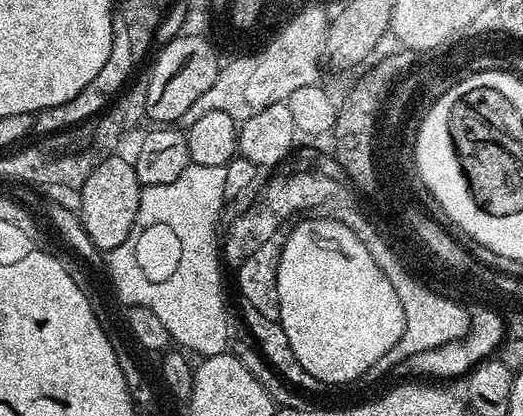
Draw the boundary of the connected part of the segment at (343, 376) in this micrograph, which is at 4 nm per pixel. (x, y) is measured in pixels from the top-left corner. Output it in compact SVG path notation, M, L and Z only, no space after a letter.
M308 222L308 226L300 226L300 230L292 234L292 242L288 242L288 250L284 250L284 262L278 262L276 271L278 272L278 300L280 301L279 322L290 340L290 348L294 348L294 356L298 358L298 364L302 364L302 368L306 368L306 372L310 372L310 376L314 376L317 383L324 385L325 382L328 386L344 386L355 378L363 379L370 367L378 364L378 360L382 360L382 356L386 356L386 352L390 352L394 344L398 344L404 331L402 304L398 300L398 292L394 292L382 268L373 257L370 257L366 244L362 244L362 240L358 240L356 234L344 230L344 226L332 226L332 222Z

